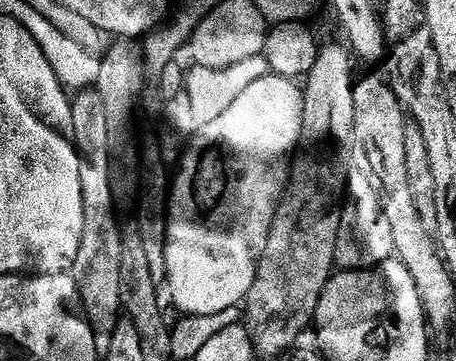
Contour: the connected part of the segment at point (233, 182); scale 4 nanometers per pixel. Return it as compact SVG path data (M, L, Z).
M269 73L262 81L254 81L254 85L250 85L250 89L244 90L238 96L238 101L234 101L234 105L230 105L230 109L226 109L226 113L222 113L222 117L218 117L218 121L203 124L191 136L190 142L178 163L180 172L174 175L174 182L170 187L170 202L167 206L166 216L168 222L168 235L165 237L166 289L172 294L172 303L180 310L181 316L191 317L193 315L222 313L231 307L240 307L247 300L250 289L254 285L256 264L264 256L266 241L270 237L272 218L276 216L276 208L280 206L280 201L283 199L284 192L290 182L290 160L297 154L300 145L303 116L303 90L293 80Z

